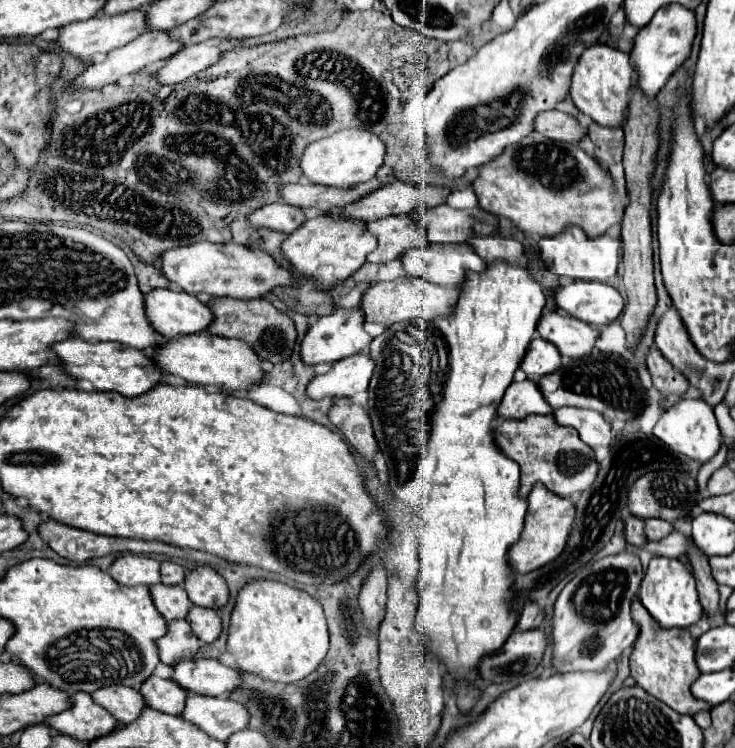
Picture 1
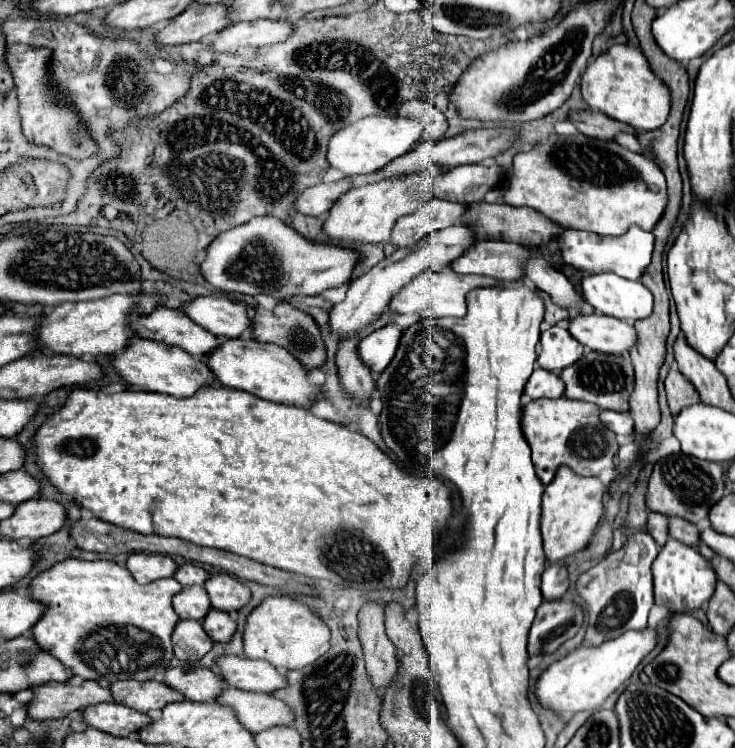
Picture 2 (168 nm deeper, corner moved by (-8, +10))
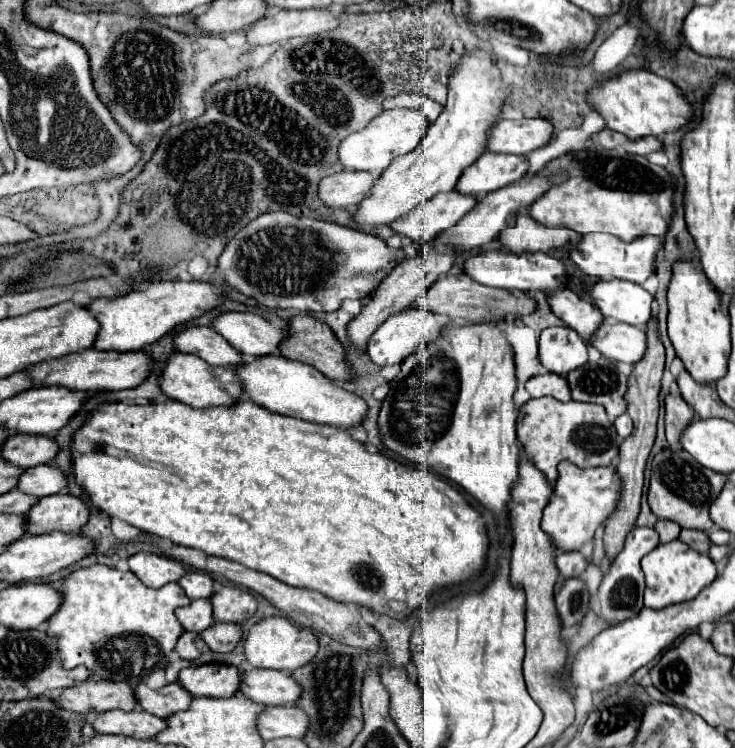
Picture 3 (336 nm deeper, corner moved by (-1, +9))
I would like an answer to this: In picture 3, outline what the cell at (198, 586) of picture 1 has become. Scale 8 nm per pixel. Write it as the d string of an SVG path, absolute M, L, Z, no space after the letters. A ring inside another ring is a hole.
M220 587L210 597L214 619L222 623L242 623L256 613L256 597L240 587Z

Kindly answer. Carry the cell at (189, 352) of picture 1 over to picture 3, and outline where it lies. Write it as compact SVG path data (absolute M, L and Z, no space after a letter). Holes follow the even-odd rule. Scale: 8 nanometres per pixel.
M266 355L252 363L244 363L244 367L236 367L236 371L240 373L240 379L244 379L246 397L280 415L304 419L318 425L350 429L362 425L368 413L368 405L364 399L300 361L288 361L280 355Z

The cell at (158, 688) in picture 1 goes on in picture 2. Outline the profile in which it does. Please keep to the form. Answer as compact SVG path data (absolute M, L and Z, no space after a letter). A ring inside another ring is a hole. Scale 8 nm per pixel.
M193 666L167 668L163 682L191 702L211 702L223 688L223 680L215 672Z

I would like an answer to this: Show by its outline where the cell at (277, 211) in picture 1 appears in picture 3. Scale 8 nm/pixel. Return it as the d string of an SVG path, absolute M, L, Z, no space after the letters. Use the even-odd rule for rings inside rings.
M340 171L328 175L320 183L320 199L328 207L344 207L356 209L356 203L372 191L372 183L376 183L378 175L366 171Z

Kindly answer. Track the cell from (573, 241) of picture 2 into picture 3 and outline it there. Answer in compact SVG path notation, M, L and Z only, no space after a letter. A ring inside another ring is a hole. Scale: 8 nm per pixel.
M588 233L572 249L570 259L586 273L600 279L626 279L632 283L644 283L656 275L656 255L662 251L662 239L656 235L644 235L630 243L624 243L608 233Z

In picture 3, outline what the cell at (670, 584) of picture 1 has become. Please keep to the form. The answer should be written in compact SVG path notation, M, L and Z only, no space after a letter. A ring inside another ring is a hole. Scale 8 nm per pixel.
M670 541L660 543L652 553L648 553L642 559L642 571L646 575L646 591L644 591L644 605L650 609L662 609L674 603L690 601L694 599L706 585L710 585L718 571L714 561L708 555L702 555L698 551L692 551L682 541Z

